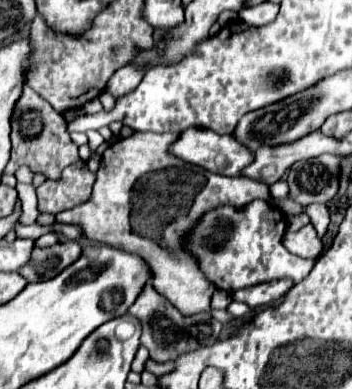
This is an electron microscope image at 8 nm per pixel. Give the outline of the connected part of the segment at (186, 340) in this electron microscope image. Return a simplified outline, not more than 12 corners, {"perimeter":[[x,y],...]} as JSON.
{"perimeter":[[151,284],[129,312],[155,362],[211,346],[221,324],[183,316]]}

